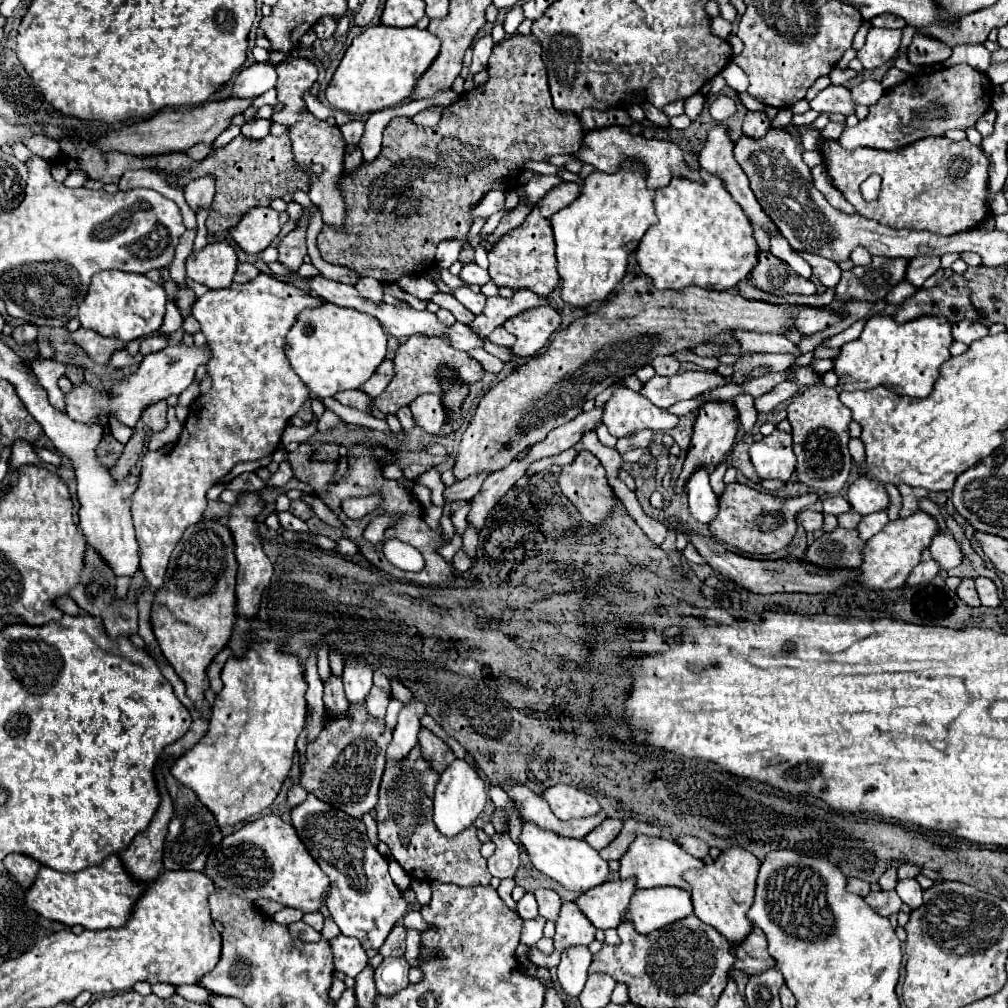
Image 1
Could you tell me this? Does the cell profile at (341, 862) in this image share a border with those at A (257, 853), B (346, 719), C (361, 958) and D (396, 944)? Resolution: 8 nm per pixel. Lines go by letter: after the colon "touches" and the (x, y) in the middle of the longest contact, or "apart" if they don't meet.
A: touches (311, 857)
B: touches (333, 806)
C: touches (356, 939)
D: touches (388, 934)

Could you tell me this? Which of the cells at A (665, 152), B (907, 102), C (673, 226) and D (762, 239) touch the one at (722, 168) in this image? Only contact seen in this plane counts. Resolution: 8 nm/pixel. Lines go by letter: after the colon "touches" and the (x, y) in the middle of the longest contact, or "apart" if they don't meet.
A: touches (697, 161)
B: apart
C: touches (727, 191)
D: touches (760, 226)

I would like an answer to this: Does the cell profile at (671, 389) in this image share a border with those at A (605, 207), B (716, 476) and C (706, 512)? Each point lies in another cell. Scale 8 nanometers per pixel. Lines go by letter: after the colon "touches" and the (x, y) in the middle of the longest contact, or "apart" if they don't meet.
A: apart
B: apart
C: apart

